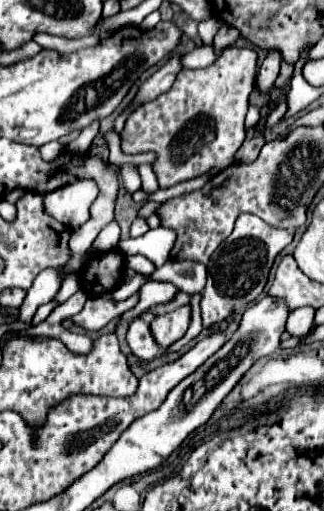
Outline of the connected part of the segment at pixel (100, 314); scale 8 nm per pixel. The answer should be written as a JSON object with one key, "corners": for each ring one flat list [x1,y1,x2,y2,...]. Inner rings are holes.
{"corners":[[138,292,122,302,114,302,110,294,88,296,84,310,72,316,72,322,88,331,97,331,106,326,116,316,124,314,138,304]]}

